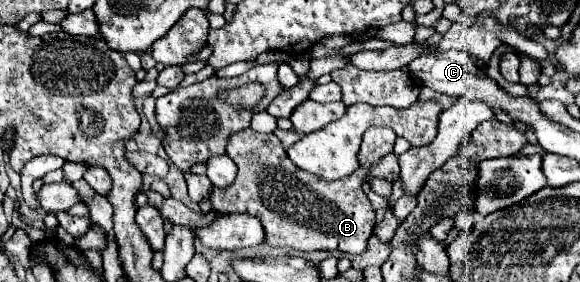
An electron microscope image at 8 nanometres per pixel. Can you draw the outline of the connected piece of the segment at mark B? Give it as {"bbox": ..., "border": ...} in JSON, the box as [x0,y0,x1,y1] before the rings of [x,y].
{"bbox":[212,128,396,254],"border":[[[246,128],[242,132],[234,132],[230,140],[226,142],[226,154],[236,162],[238,176],[234,184],[228,188],[212,188],[212,210],[218,214],[250,214],[260,218],[264,232],[266,232],[266,244],[272,248],[294,248],[302,252],[314,252],[314,250],[328,250],[328,252],[344,252],[344,254],[362,254],[366,250],[366,242],[374,232],[376,226],[376,212],[368,200],[368,196],[362,190],[362,184],[368,180],[372,168],[392,152],[396,142],[396,134],[392,128],[370,128],[364,138],[358,152],[358,172],[352,172],[350,176],[334,182],[324,182],[318,176],[306,174],[298,170],[286,156],[280,140],[274,134],[260,134],[252,128]]]}

